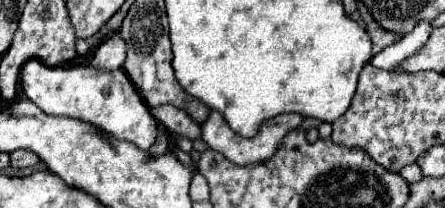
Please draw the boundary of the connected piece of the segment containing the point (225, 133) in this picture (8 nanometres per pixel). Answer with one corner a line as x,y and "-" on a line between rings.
211,112
209,120
203,124
201,130
203,130
203,140
209,144
211,150
223,154
227,160
231,160
237,166
249,166
249,164
263,164
265,160
273,158
273,154
281,148
285,136
291,130
301,128
303,120
305,118
303,116
297,116
297,114
281,114
281,116
275,116
273,120
265,122
255,138
243,138
243,136
237,136
237,132
233,132
229,128
229,124
225,124
225,120
223,120
223,116
219,112

